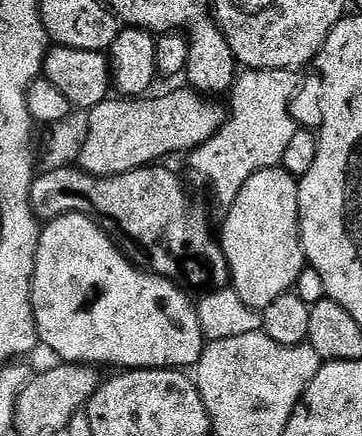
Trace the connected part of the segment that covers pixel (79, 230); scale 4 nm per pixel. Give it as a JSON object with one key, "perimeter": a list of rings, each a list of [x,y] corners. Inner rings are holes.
{"perimeter":[[[72,213],[59,215],[50,220],[40,230],[37,257],[35,258],[35,276],[31,282],[31,304],[35,314],[35,328],[39,331],[39,343],[47,346],[55,355],[60,355],[60,360],[69,363],[86,363],[88,365],[104,365],[115,367],[111,369],[191,369],[201,357],[205,340],[203,330],[199,324],[199,313],[194,302],[187,300],[188,292],[174,284],[170,279],[150,270],[138,271],[125,256],[119,252],[119,247],[90,219],[92,216]]]}

